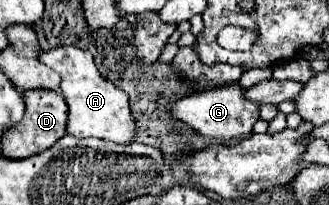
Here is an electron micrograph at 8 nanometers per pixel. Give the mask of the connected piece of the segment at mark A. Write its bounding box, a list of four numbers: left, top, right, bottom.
[41,45,137,145]

